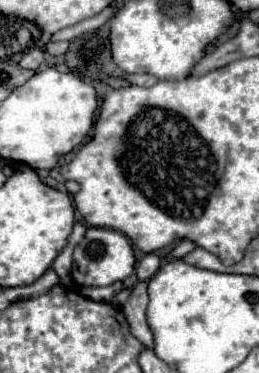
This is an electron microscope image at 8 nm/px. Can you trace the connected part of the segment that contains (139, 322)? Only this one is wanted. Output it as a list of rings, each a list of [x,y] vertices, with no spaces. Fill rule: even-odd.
[[[138,282],[134,286],[130,298],[122,306],[122,312],[126,312],[126,318],[128,318],[128,324],[130,324],[130,330],[134,332],[134,336],[146,348],[152,348],[154,346],[154,334],[146,322],[146,306],[148,306],[148,284]]]

